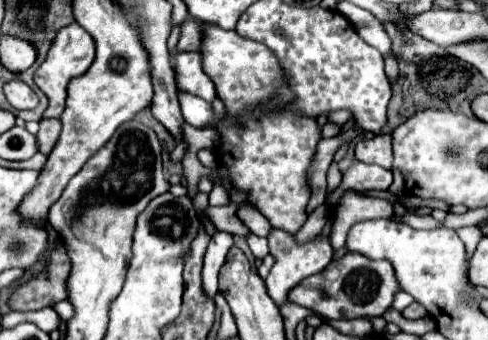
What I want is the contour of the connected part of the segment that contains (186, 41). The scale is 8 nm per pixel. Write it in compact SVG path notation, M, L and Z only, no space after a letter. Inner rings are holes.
M187 18L187 22L183 22L181 28L183 28L183 32L181 32L177 48L181 52L193 52L193 50L199 52L201 44L203 44L203 30L201 30L199 22L193 18Z

